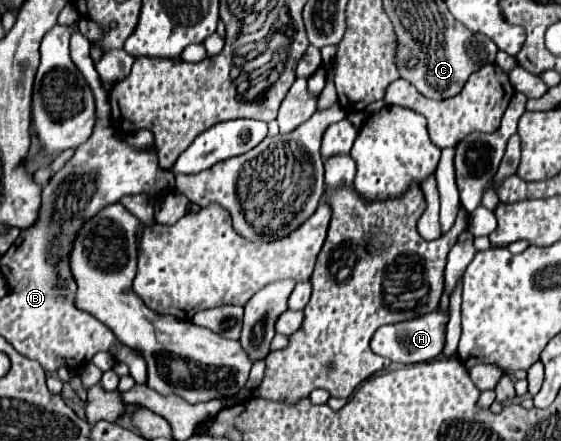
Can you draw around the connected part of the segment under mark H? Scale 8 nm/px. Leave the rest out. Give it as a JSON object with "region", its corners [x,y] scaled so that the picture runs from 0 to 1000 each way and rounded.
{"region":[[[777,701],[777,705],[770,705],[763,714],[752,714],[752,719],[738,719],[738,723],[717,728],[717,732],[702,732],[702,737],[684,737],[667,755],[667,764],[660,773],[660,787],[670,805],[681,805],[681,810],[695,810],[699,791],[702,791],[702,823],[770,819],[788,800],[799,723],[802,723],[799,701]]]}

